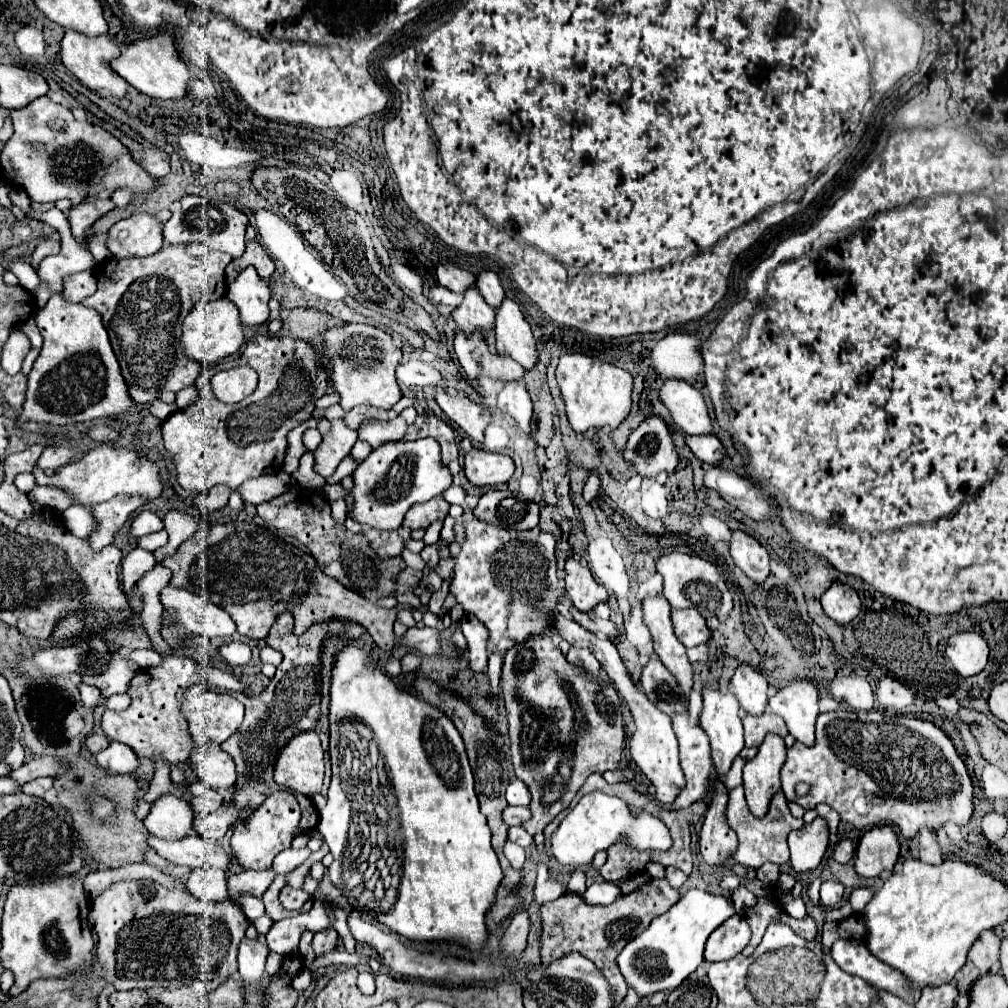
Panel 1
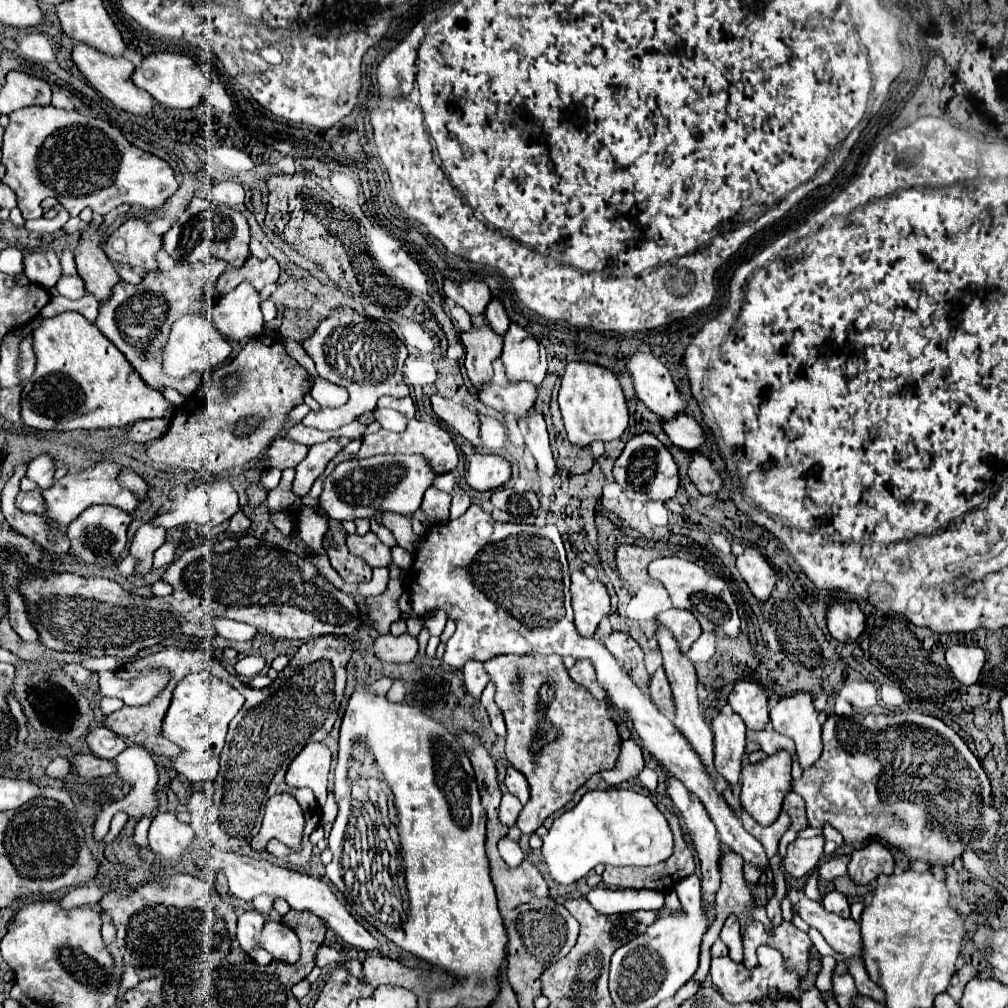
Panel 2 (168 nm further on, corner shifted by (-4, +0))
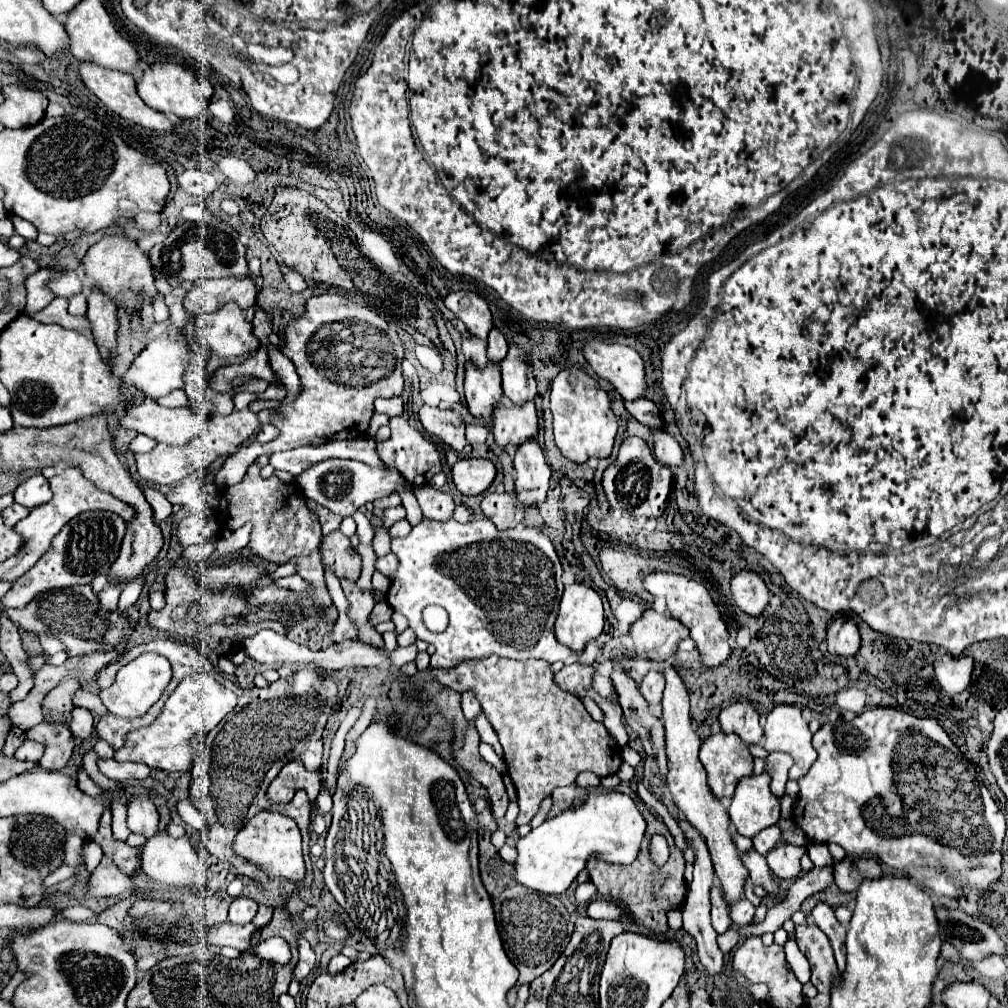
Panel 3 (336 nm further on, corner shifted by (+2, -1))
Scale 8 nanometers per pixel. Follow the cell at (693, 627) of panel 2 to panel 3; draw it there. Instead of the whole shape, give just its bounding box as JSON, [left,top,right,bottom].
[628,609,688,661]

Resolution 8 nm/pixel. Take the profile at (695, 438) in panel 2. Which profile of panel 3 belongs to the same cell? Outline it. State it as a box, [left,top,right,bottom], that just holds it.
[624,397,664,429]

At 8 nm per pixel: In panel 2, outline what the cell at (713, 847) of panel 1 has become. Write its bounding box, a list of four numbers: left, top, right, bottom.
[694,850,752,982]

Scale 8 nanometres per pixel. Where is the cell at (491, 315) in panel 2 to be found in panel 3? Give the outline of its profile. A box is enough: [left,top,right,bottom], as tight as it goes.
[488,329,508,363]

